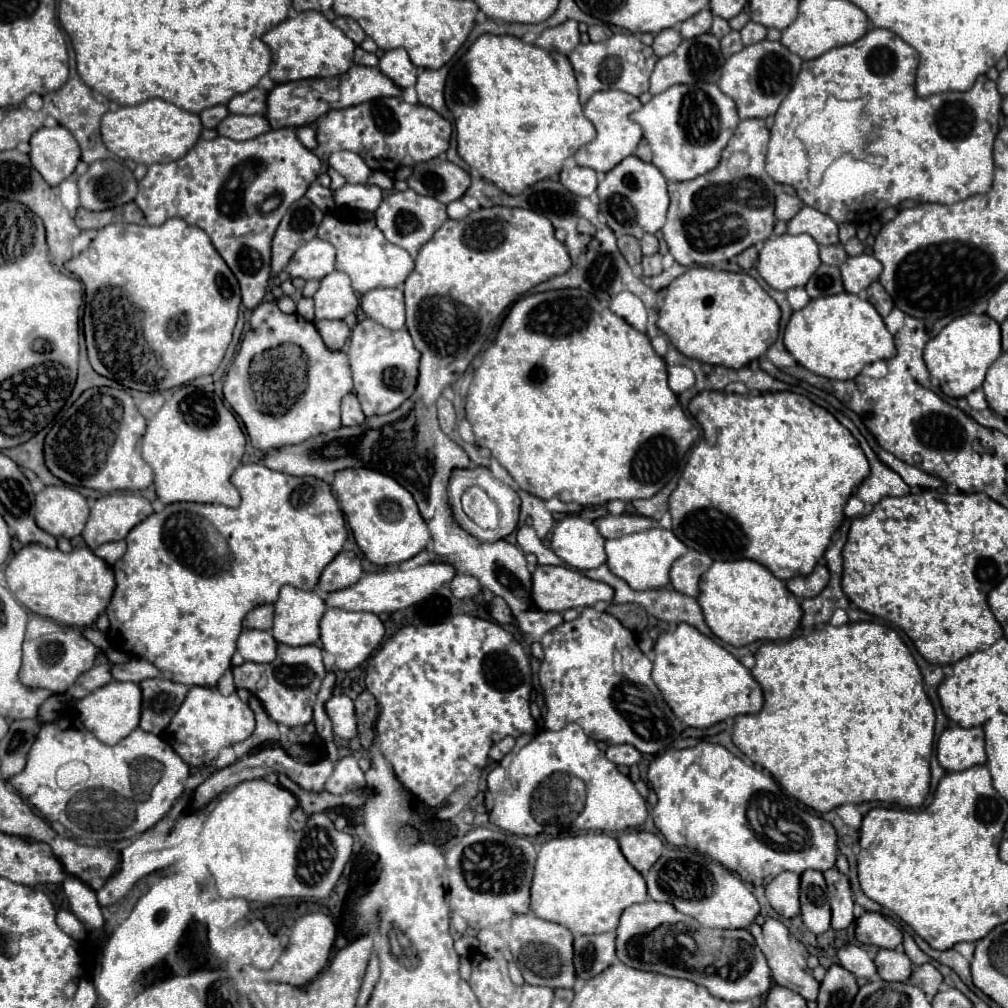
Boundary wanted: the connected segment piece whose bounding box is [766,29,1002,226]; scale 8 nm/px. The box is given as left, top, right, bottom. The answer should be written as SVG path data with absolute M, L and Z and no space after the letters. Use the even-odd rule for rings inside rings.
M870 29L852 45L842 45L804 61L798 81L776 111L770 129L768 175L776 183L794 187L806 205L830 215L836 223L849 222L856 226L874 221L883 210L897 207L906 199L950 205L970 195L986 193L992 187L992 145L998 135L1002 103L996 83L980 75L966 93L920 99L914 91L916 67L918 51L888 29ZM858 95L868 95L868 103L862 109L862 119L870 125L862 127L862 135L866 135L864 151L870 157L882 159L882 163L850 159L846 153L830 163L824 173L834 173L826 175L820 185L810 183L810 157L804 143L796 137L796 129L812 113L822 111L830 97L854 101Z

